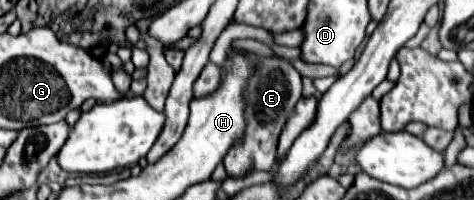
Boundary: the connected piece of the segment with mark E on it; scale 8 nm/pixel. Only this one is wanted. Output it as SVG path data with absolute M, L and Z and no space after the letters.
M258 55L260 57L260 73L248 81L248 109L246 121L248 127L244 129L244 141L236 145L236 149L228 151L228 157L224 157L224 167L230 177L240 177L250 173L252 169L268 171L272 169L276 161L276 145L280 131L284 129L288 117L294 111L294 105L302 97L302 77L296 71L296 67L290 63L290 59L284 59L280 55Z

